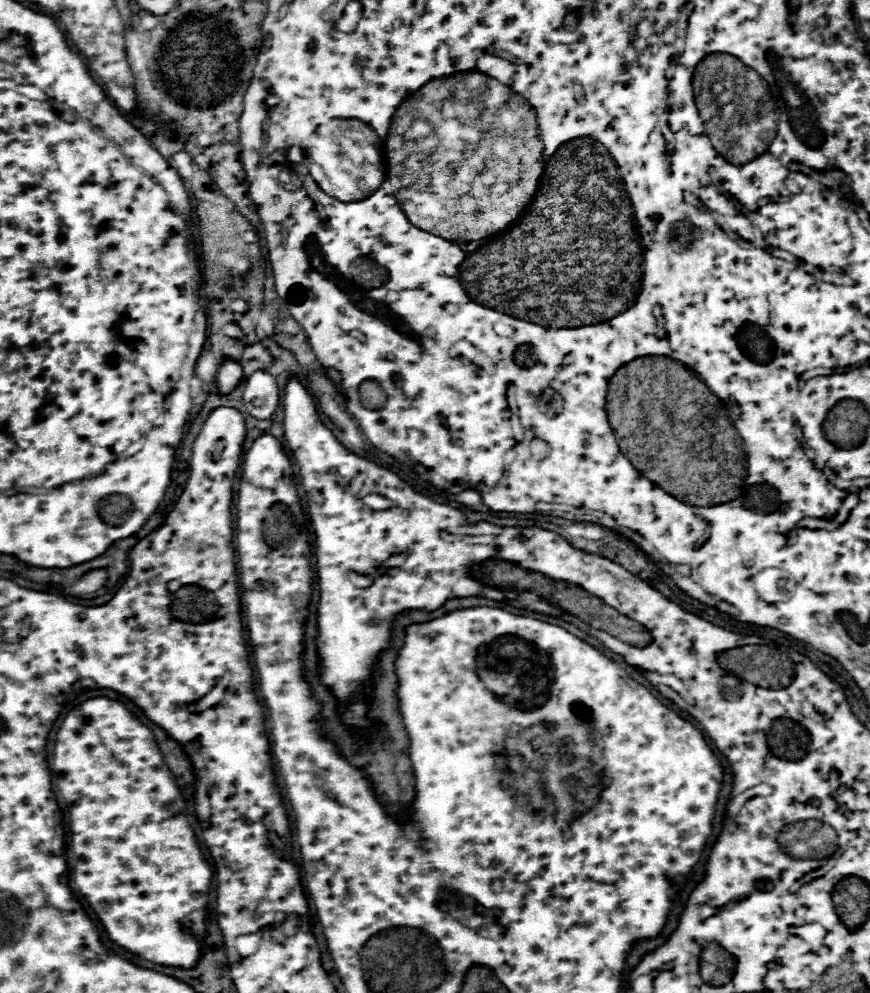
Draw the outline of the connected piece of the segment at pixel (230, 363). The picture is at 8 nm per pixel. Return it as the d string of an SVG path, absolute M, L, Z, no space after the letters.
M223 358L215 380L217 392L221 396L227 396L241 384L241 380L243 380L243 366L233 358Z

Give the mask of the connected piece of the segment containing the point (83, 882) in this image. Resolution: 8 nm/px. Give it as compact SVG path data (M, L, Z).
M93 698L83 702L81 706L77 706L75 710L71 710L59 732L57 732L57 742L50 760L49 768L51 770L51 780L54 793L58 802L69 802L69 820L70 821L70 853L69 858L75 859L75 870L72 871L73 887L79 890L87 902L91 904L91 908L95 910L97 918L103 922L107 934L111 936L111 940L115 940L121 948L139 954L141 958L155 962L155 964L163 964L163 966L179 966L179 968L191 968L195 966L195 962L201 956L201 942L197 938L187 936L185 932L185 916L191 914L193 910L199 910L207 904L207 888L211 882L211 868L209 864L203 860L203 854L197 846L195 834L185 818L185 802L181 798L181 792L167 768L167 764L163 762L163 754L159 750L159 746L153 740L153 732L141 724L137 718L131 716L131 712L125 708L125 704L117 702L117 700L109 700L109 698Z

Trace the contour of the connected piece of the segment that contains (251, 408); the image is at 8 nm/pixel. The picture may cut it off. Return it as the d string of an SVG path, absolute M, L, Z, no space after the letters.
M255 372L247 378L243 390L243 404L247 413L256 419L271 418L279 406L279 388L269 372Z

